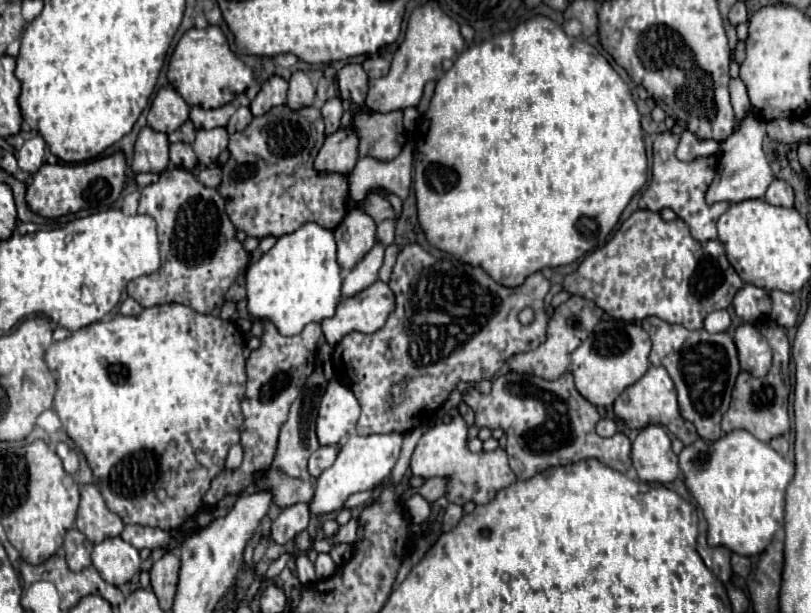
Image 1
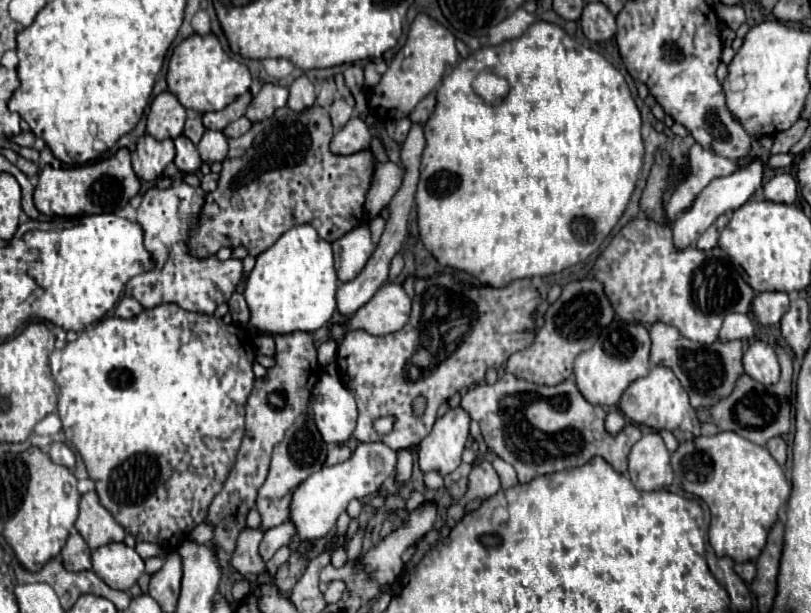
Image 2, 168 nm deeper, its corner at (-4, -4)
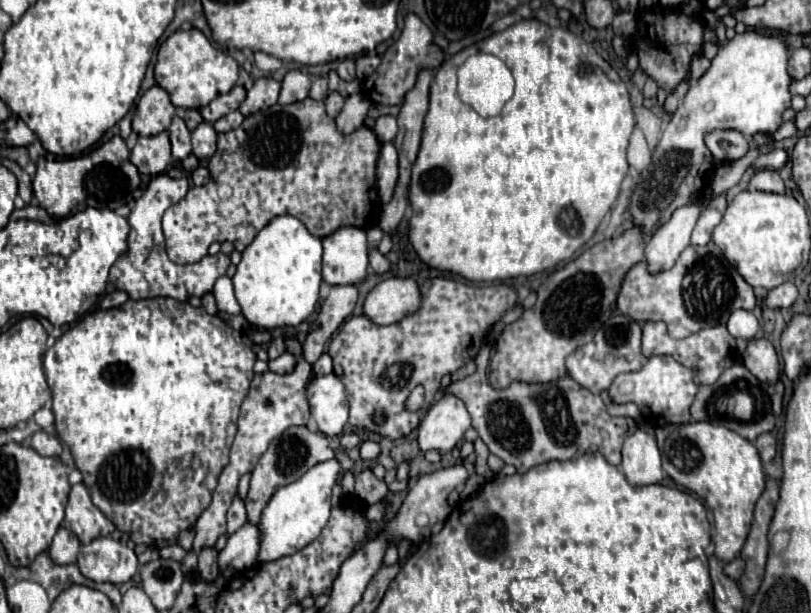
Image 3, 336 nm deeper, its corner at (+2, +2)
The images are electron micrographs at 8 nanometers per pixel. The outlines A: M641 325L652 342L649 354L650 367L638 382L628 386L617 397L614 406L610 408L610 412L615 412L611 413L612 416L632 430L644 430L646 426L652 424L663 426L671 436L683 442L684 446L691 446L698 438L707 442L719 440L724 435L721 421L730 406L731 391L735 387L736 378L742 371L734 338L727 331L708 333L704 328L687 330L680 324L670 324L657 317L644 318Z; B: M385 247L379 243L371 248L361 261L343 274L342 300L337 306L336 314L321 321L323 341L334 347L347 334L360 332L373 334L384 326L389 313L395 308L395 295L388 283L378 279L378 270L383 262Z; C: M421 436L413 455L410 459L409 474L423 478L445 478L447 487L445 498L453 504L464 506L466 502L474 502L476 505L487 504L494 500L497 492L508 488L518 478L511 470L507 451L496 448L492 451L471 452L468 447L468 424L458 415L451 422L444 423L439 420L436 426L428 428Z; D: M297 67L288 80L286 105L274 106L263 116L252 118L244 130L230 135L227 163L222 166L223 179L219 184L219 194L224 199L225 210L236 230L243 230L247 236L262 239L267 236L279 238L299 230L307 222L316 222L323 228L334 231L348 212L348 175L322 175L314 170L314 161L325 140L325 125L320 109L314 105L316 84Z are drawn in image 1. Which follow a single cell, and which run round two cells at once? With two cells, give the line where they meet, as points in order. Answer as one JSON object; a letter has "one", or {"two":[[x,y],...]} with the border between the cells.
{"A":{"two":[[650,365],[659,364],[668,373],[676,391],[678,410],[694,425],[700,437]]},"B":{"two":[[377,279],[357,293],[342,297]]},"C":"one","D":{"two":[[286,105],[293,109],[313,105]]}}

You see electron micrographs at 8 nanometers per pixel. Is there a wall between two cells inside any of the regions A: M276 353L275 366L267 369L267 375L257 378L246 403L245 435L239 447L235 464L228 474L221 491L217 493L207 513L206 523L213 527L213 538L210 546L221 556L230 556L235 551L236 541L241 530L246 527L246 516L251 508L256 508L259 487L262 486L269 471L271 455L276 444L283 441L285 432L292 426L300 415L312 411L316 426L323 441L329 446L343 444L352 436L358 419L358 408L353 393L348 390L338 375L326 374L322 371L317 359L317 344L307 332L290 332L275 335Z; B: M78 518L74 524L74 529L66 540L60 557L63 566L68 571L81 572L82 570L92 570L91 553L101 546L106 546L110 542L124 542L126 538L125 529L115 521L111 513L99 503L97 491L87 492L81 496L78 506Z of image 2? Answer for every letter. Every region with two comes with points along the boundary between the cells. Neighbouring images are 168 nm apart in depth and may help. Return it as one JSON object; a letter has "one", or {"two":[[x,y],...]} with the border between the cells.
{"A":{"two":[[321,370],[309,396],[309,409]]},"B":{"two":[[74,529],[84,540],[91,551]]}}

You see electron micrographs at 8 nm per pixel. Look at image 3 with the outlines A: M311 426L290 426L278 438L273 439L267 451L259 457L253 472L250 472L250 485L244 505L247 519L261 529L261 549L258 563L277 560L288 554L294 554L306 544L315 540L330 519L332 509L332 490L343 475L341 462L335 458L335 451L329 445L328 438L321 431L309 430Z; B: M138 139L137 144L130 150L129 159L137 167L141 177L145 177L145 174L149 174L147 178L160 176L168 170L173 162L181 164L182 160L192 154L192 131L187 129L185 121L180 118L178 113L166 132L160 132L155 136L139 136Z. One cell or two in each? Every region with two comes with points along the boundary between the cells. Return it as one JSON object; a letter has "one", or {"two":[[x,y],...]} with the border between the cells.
{"A":{"two":[[334,457],[315,463],[296,480],[281,485],[264,506],[258,521],[259,524]]},"B":{"two":[[167,131],[170,146],[173,161]]}}

